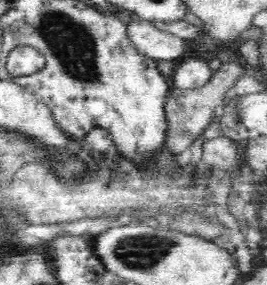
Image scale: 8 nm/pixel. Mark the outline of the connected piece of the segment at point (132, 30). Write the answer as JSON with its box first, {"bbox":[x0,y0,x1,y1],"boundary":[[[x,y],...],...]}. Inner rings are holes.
{"bbox":[126,19,185,62],"boundary":[[[133,19],[126,24],[126,37],[134,45],[136,52],[147,58],[179,62],[185,52],[182,38],[157,29],[150,22]]]}

